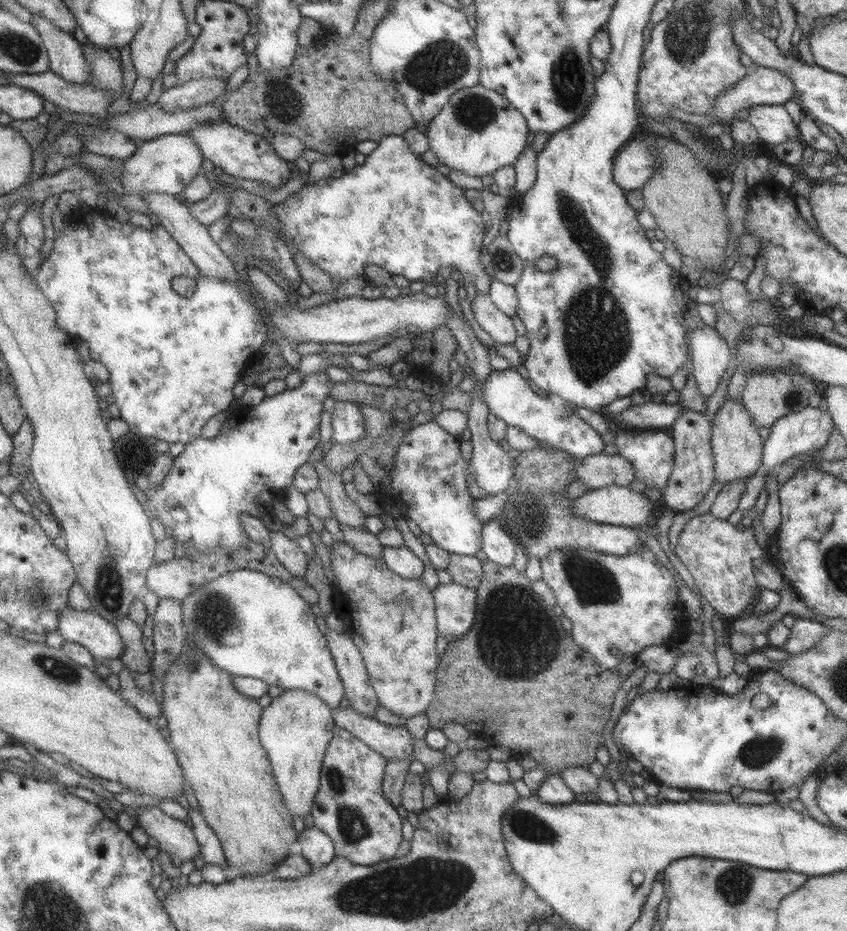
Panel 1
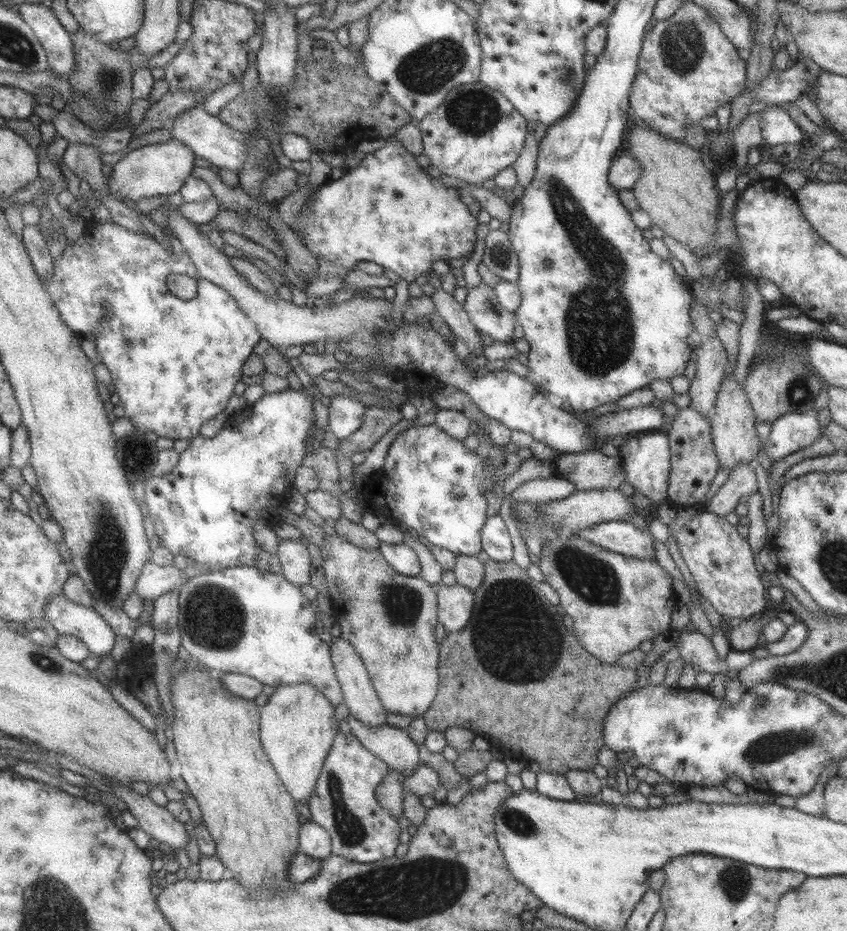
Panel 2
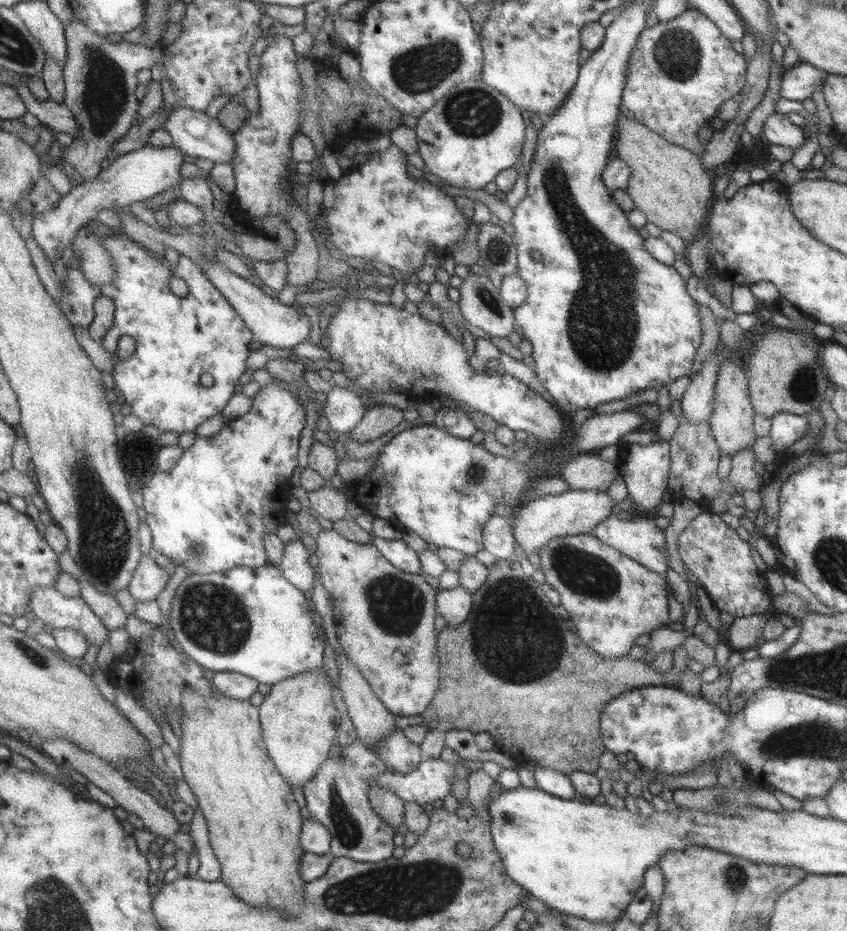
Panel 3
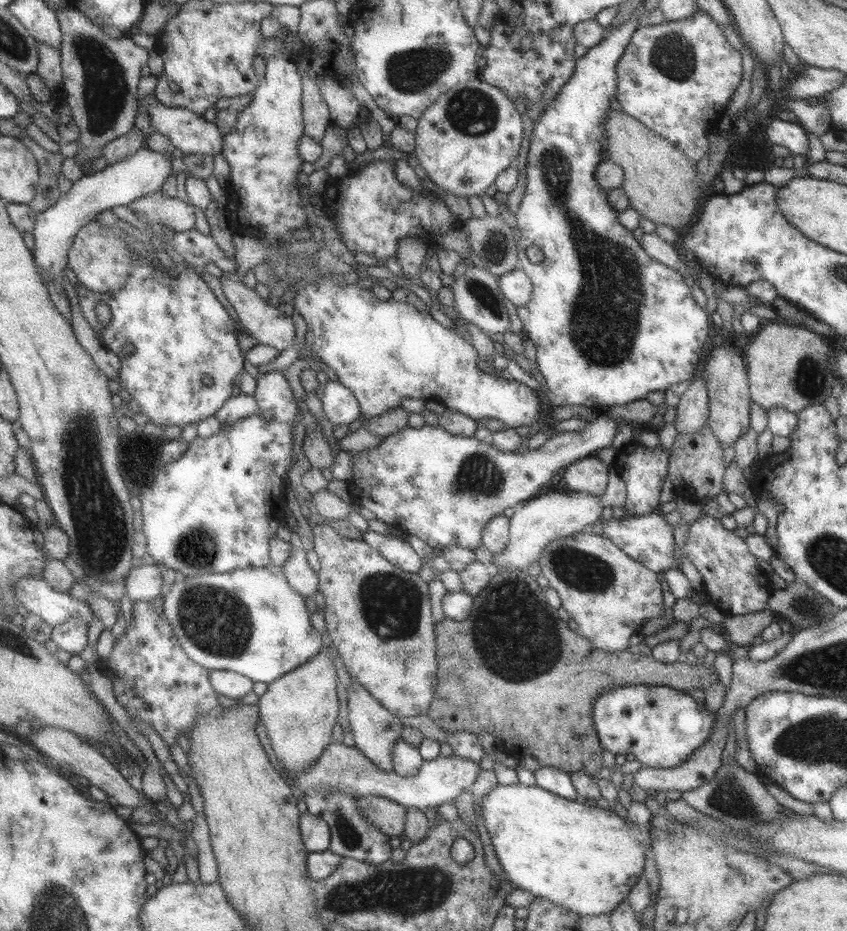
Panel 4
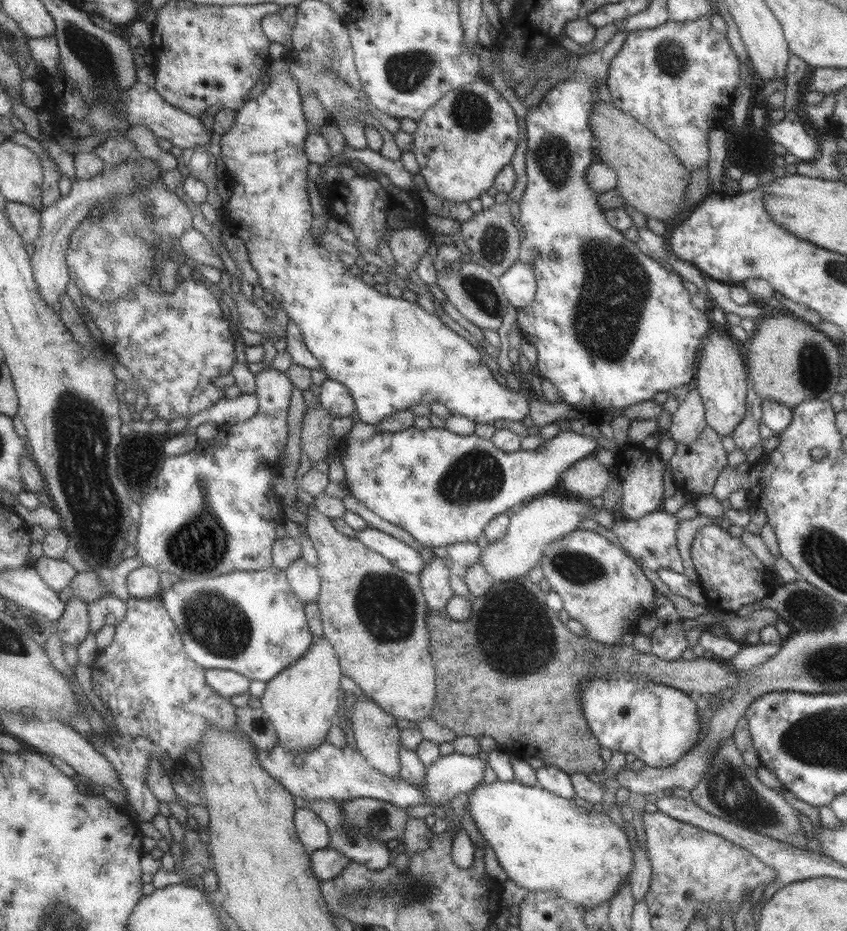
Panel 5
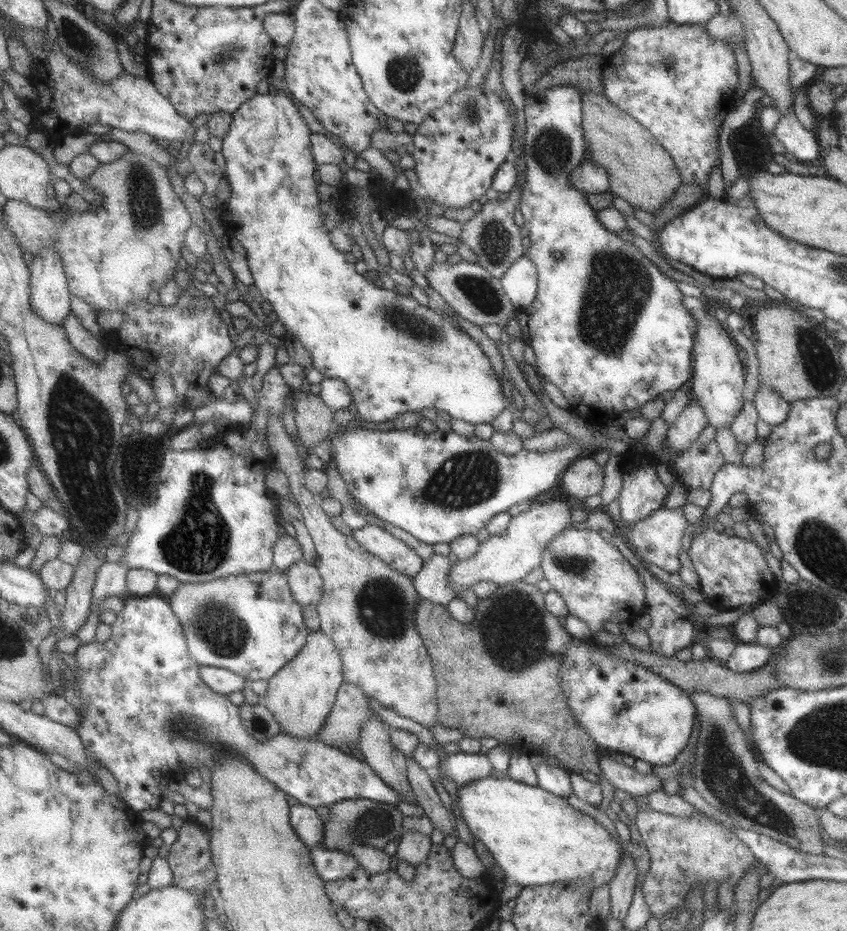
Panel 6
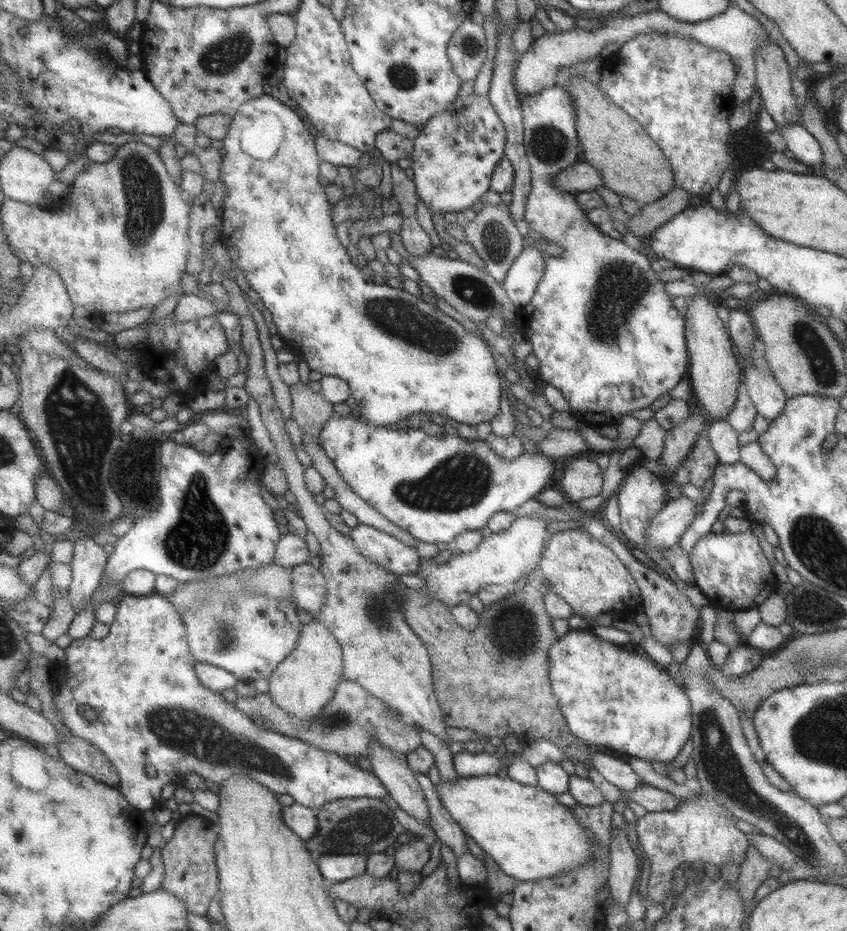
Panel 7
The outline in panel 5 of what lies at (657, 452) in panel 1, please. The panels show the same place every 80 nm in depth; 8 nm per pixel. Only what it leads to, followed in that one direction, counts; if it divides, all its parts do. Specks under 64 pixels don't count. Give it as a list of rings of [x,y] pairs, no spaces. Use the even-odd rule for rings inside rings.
[[[625,442],[621,449],[615,450],[616,472],[619,474],[621,487],[619,517],[626,520],[637,520],[645,514],[661,509],[663,497],[662,472],[668,463],[662,461],[655,450],[643,448],[641,445]]]

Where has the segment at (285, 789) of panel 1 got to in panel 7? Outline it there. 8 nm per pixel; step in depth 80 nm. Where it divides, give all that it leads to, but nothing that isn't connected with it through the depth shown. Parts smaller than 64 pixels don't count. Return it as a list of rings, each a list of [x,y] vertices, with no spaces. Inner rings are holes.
[[[315,619],[301,626],[295,648],[271,671],[267,693],[282,711],[288,712],[287,716],[293,716],[301,722],[309,722],[313,716],[317,716],[317,712],[334,693],[334,688],[337,688],[343,678],[342,667],[339,644],[335,637],[331,636],[331,632]]]

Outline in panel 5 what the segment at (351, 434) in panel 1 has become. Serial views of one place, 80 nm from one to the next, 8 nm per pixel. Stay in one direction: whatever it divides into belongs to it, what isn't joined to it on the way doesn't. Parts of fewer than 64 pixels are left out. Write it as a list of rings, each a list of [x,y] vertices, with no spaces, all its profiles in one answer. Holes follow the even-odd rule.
[[[326,378],[320,387],[318,403],[332,416],[332,420],[348,416],[354,410],[354,400],[343,384]]]

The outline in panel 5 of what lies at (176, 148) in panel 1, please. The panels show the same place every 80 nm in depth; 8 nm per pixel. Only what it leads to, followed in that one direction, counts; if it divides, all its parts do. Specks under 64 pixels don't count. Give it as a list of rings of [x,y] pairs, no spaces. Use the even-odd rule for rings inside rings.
[[[135,154],[119,165],[106,167],[103,172],[91,179],[76,180],[67,195],[60,196],[52,205],[39,211],[41,223],[39,239],[34,245],[35,252],[30,258],[30,265],[38,295],[46,306],[58,310],[60,298],[69,280],[65,260],[69,236],[73,234],[73,228],[77,223],[88,215],[88,210],[95,207],[98,202],[108,201],[111,197],[128,195],[135,187],[141,188],[145,186],[145,182],[157,180],[162,173],[153,160]]]

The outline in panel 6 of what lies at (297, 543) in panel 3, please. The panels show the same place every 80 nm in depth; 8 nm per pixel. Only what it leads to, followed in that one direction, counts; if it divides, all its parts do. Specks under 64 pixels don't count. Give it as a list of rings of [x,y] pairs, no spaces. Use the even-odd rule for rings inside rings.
[[[304,560],[291,564],[285,570],[289,591],[299,607],[317,607],[321,599],[322,579],[318,570]]]

